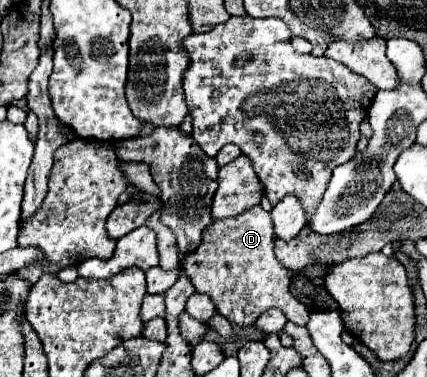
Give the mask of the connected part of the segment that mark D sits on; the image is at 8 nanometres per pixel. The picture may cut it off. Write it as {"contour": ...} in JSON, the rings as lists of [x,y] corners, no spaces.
{"contour":[[[260,206],[250,208],[248,212],[236,216],[234,220],[214,222],[208,228],[208,232],[204,232],[204,240],[202,240],[200,248],[196,248],[196,252],[190,252],[184,258],[182,268],[184,268],[184,272],[188,272],[188,278],[192,280],[196,292],[208,294],[212,298],[212,302],[216,304],[218,314],[228,318],[232,324],[252,326],[258,320],[258,316],[270,308],[280,308],[282,312],[286,312],[288,320],[294,324],[304,326],[308,322],[308,310],[288,290],[290,272],[274,256],[274,236],[272,236],[270,212],[264,212]]]}

